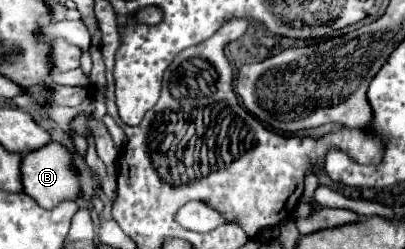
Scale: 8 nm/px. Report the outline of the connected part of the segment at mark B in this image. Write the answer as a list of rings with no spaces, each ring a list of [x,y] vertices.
[[[51,142],[35,152],[29,152],[21,164],[21,178],[23,190],[43,208],[55,208],[63,200],[77,200],[81,190],[79,176],[73,170],[73,154],[59,142]]]

